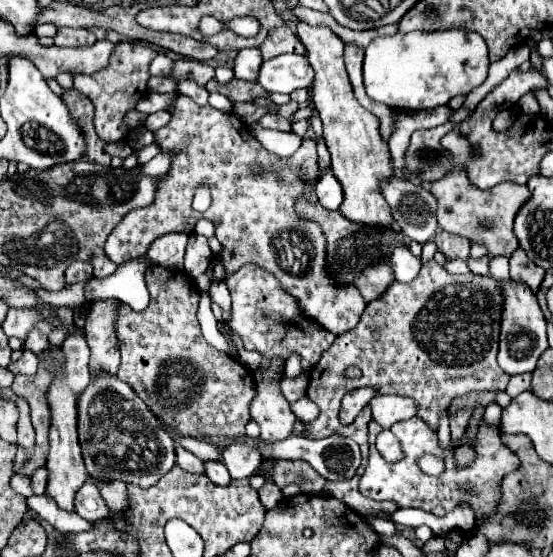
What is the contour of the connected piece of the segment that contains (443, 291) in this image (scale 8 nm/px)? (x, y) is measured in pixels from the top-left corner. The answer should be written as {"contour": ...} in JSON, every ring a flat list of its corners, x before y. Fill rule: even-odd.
{"contour":[[429,259,423,263,419,275,411,283,399,283,395,281,389,291,377,299,371,301,363,315,361,321,351,329,341,333,335,343,323,353,321,361,311,369,309,373,309,389,307,395,313,399,321,413,313,423,307,423,307,437,319,439,319,437,329,437,329,435,345,435,353,437,359,443,362,462,356,471,356,476,350,481,327,481,325,491,331,493,333,497,341,499,347,507,357,509,363,513,363,517,373,519,373,517,383,517,391,515,395,511,395,503,389,501,371,501,365,499,358,490,359,478,365,471,368,463,369,443,367,437,367,425,369,425,369,407,361,411,355,423,343,425,339,421,339,405,345,393,359,389,359,387,377,387,379,395,405,395,413,397,419,403,417,417,425,419,429,427,439,425,439,415,449,409,451,401,459,395,471,393,471,391,505,391,509,383,509,375,497,365,497,351,499,351,499,333,501,333,501,313,503,313,503,295,499,289,499,281,495,281,491,275,449,275,445,269,435,259],[357,365,361,367,363,375,359,379,347,379,345,369]]}

